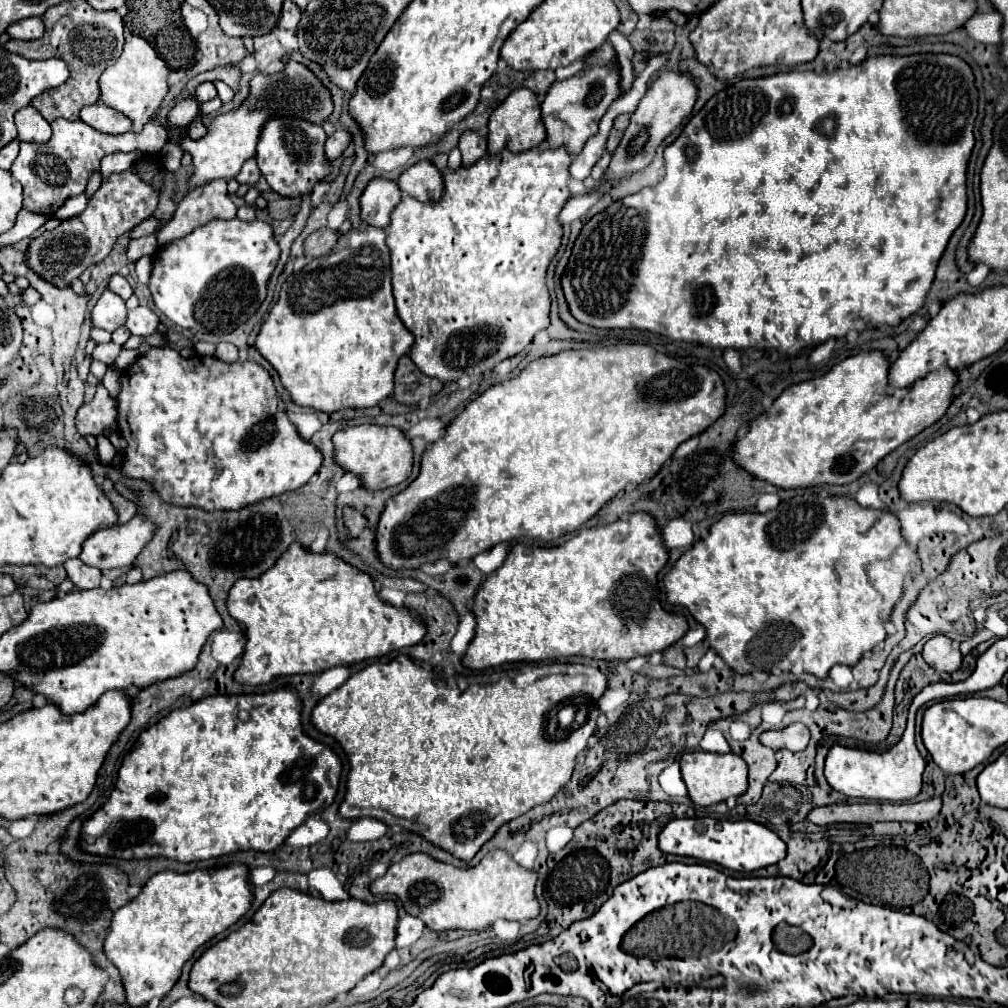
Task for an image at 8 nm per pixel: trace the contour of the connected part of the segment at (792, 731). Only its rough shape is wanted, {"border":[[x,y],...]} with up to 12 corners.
{"border":[[803,724],[761,734],[773,750],[801,752],[811,738]]}

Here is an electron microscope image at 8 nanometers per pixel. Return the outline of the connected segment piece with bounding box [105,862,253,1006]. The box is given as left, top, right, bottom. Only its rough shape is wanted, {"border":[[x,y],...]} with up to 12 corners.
{"border":[[247,864],[165,870],[119,908],[105,956],[127,1002],[163,998],[245,916]]}

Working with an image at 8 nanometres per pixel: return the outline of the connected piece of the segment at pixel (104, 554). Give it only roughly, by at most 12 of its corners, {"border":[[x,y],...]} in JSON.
{"border":[[145,514],[95,532],[81,560],[99,570],[131,568],[155,524]]}

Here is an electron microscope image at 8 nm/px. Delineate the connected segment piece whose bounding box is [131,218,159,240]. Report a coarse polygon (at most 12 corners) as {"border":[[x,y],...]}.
{"border":[[155,218],[141,222],[131,230],[131,240],[151,234],[159,222]]}

